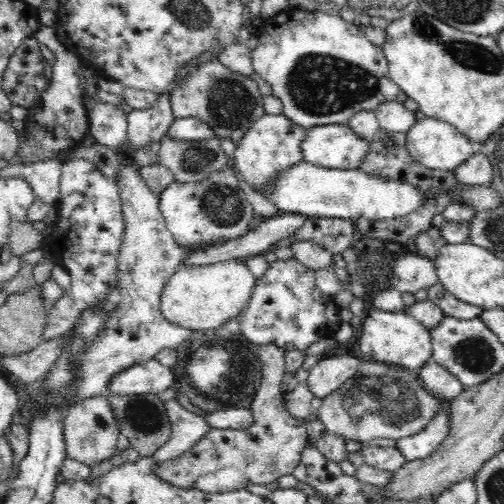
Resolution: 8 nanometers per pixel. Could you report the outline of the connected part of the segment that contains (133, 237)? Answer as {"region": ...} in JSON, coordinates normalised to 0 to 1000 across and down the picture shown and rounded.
{"region":[[[234,313],[234,341],[226,361],[234,365],[234,381],[242,389],[250,440],[250,468],[234,512],[238,579],[246,591],[234,619],[226,627],[214,627],[214,651],[206,655],[206,663],[187,675],[175,698],[163,706],[163,730],[155,738],[163,766],[147,786],[143,806],[167,790],[210,786],[214,758],[226,742],[238,742],[242,734],[294,714],[310,714],[321,694],[365,698],[377,690],[373,679],[389,679],[405,663],[341,643],[317,615],[317,587],[333,552],[341,552],[373,512],[373,500],[349,480],[345,464],[329,448],[329,433],[317,417],[317,385],[302,381],[302,373],[282,357],[278,333],[254,313]]]}

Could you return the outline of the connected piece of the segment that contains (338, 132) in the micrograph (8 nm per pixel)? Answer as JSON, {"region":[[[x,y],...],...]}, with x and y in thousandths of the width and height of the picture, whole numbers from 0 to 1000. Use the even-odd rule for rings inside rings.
{"region":[[[623,250],[607,258],[607,270],[595,286],[603,321],[619,329],[639,329],[651,337],[706,337],[706,329],[726,310],[734,286],[706,270],[694,250]]]}

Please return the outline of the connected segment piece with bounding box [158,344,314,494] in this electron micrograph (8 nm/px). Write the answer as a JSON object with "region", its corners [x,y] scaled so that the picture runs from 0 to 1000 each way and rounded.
{"region":[[[548,683],[516,687],[520,718],[520,762],[500,802],[500,821],[508,841],[496,853],[421,853],[389,889],[349,917],[329,917],[317,925],[313,940],[321,952],[341,956],[353,968],[401,972],[413,980],[444,980],[464,972],[484,972],[492,956],[532,960],[560,944],[583,944],[587,925],[599,913],[603,885],[623,877],[611,861],[603,833],[587,833],[567,817],[567,778],[563,742],[583,742],[599,730],[607,698],[599,694],[560,694]]]}

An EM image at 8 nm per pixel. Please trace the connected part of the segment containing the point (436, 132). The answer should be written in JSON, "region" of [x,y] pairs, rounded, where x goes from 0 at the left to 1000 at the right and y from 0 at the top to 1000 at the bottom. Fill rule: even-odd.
{"region":[[[837,234],[821,242],[817,254],[806,262],[806,294],[829,325],[857,337],[901,337],[948,298],[917,262],[909,262],[909,254],[869,234]]]}

